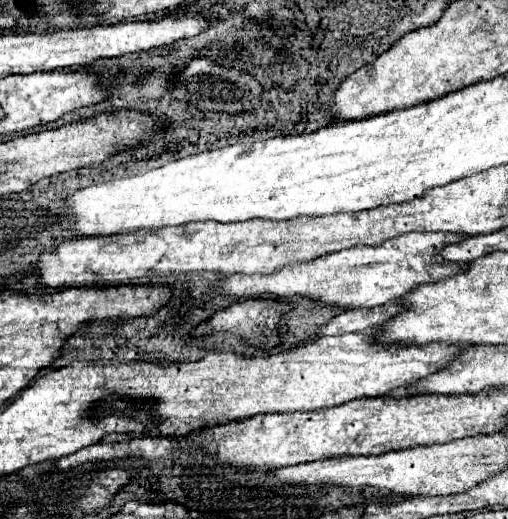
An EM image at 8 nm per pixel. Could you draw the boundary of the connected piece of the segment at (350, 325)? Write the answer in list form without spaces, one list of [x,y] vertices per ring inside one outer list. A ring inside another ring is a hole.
[[[389,302],[375,308],[355,308],[345,310],[331,318],[327,324],[319,326],[317,336],[323,334],[343,334],[343,332],[369,332],[373,326],[383,324],[383,320],[391,318],[391,314],[397,314],[397,304]]]

